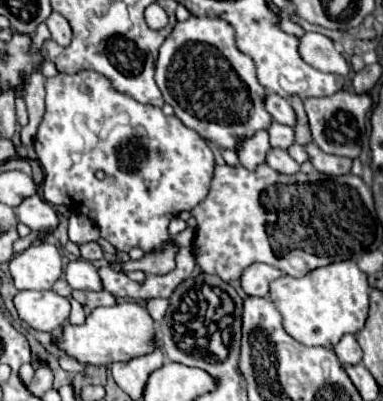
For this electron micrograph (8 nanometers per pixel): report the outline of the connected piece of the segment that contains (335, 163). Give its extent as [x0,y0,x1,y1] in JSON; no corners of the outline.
[306,143,352,175]

